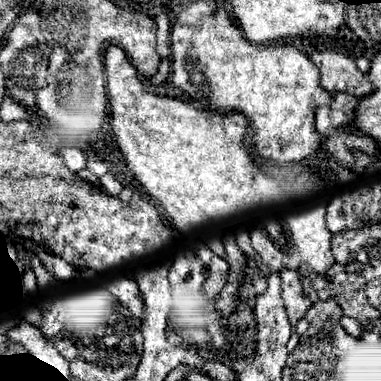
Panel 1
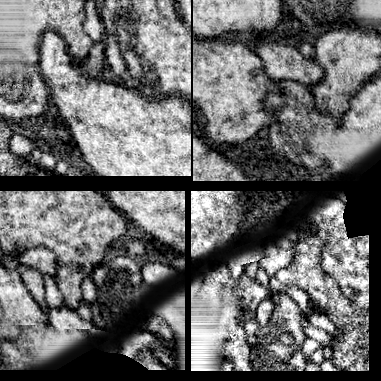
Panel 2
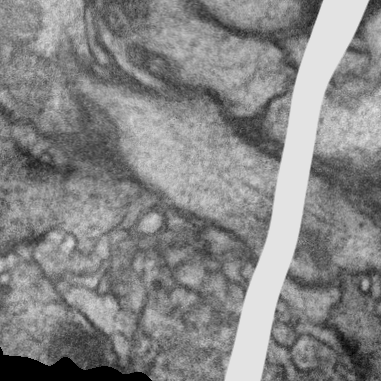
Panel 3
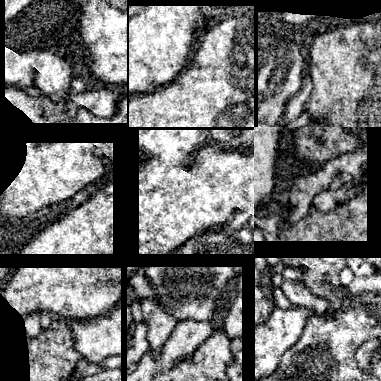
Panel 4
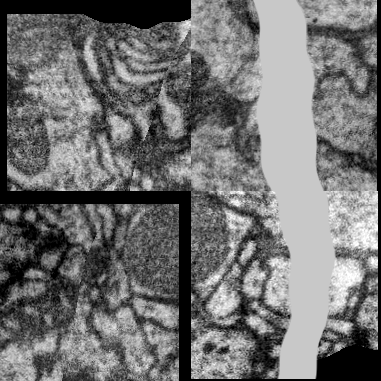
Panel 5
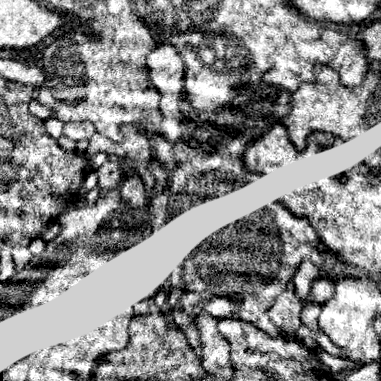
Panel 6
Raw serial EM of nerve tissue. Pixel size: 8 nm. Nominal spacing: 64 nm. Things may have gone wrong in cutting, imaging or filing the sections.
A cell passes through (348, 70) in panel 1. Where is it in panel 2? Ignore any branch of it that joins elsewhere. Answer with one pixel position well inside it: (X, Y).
(281, 62)

